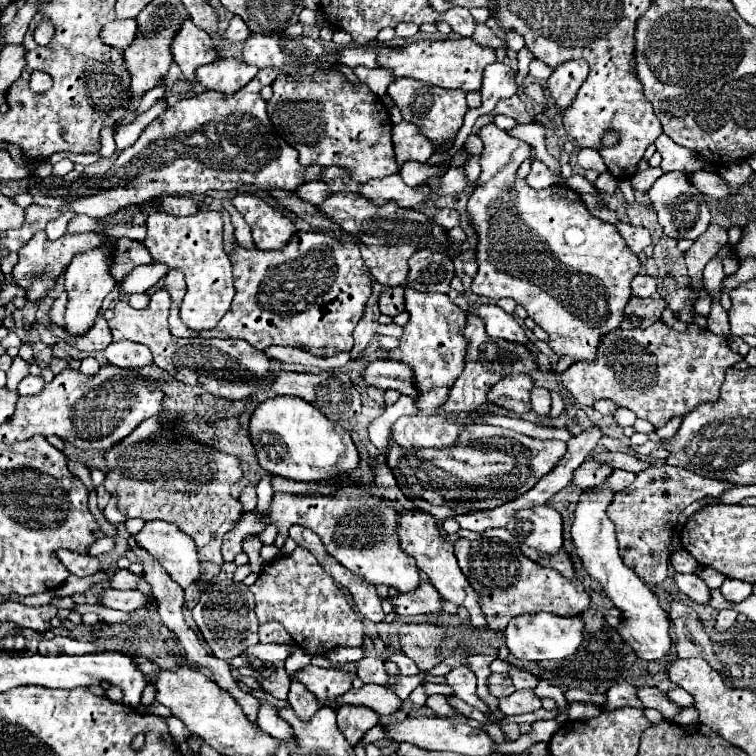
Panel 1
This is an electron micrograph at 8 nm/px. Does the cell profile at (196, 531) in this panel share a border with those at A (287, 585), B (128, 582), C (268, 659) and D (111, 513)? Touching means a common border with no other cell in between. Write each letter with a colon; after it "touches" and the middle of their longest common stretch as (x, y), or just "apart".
A: apart
B: apart
C: apart
D: touches (116, 505)

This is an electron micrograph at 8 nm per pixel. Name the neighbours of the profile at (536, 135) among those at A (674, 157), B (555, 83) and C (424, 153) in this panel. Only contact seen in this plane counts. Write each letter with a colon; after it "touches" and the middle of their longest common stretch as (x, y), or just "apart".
A: apart
B: apart
C: apart

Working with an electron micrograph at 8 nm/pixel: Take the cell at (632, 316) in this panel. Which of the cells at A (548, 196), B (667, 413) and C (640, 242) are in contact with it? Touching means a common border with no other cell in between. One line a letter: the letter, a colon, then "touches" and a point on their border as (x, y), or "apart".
A: touches (624, 311)
B: touches (639, 327)
C: apart

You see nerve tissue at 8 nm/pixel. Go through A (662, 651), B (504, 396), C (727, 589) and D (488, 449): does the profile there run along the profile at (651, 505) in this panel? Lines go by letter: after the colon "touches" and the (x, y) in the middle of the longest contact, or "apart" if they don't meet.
A: touches (618, 546)
B: apart
C: apart
D: apart

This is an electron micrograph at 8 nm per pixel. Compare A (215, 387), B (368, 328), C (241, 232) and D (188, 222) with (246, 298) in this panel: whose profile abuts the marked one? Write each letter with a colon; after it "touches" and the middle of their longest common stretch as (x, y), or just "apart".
A: touches (236, 338)
B: touches (362, 314)
C: touches (244, 247)
D: touches (233, 296)

